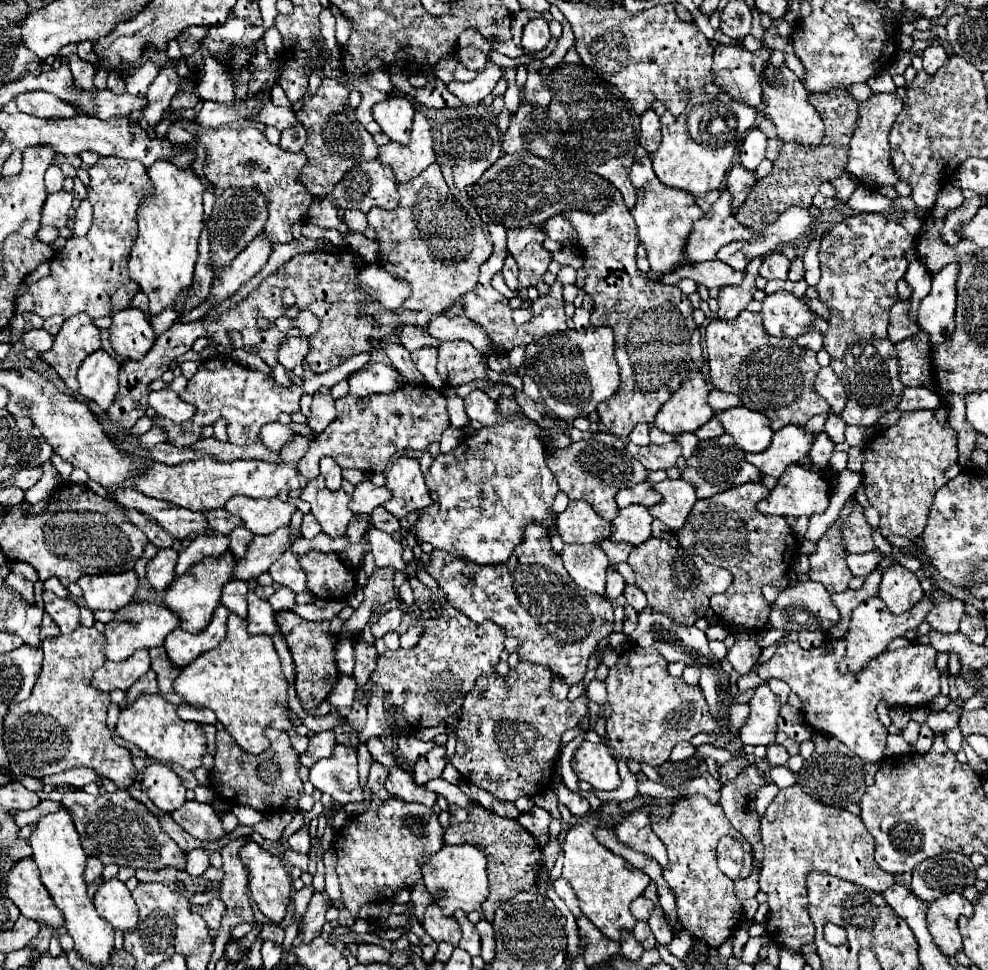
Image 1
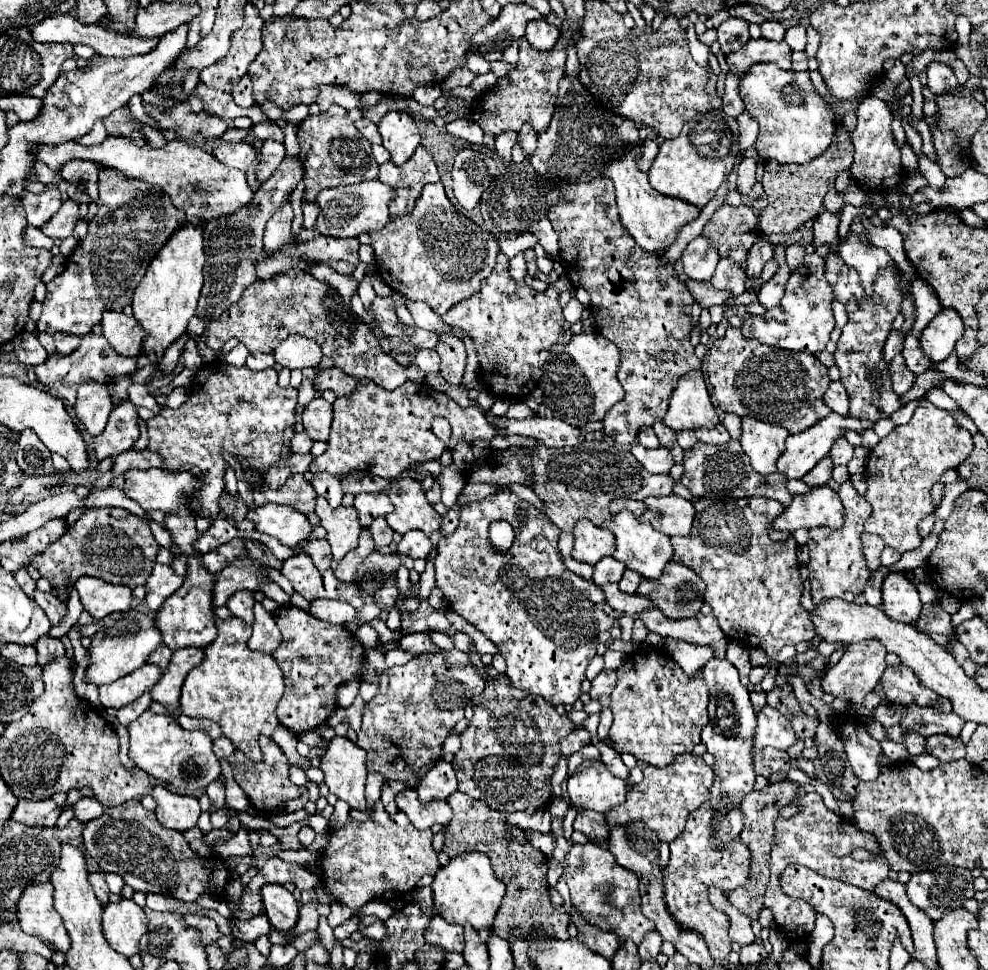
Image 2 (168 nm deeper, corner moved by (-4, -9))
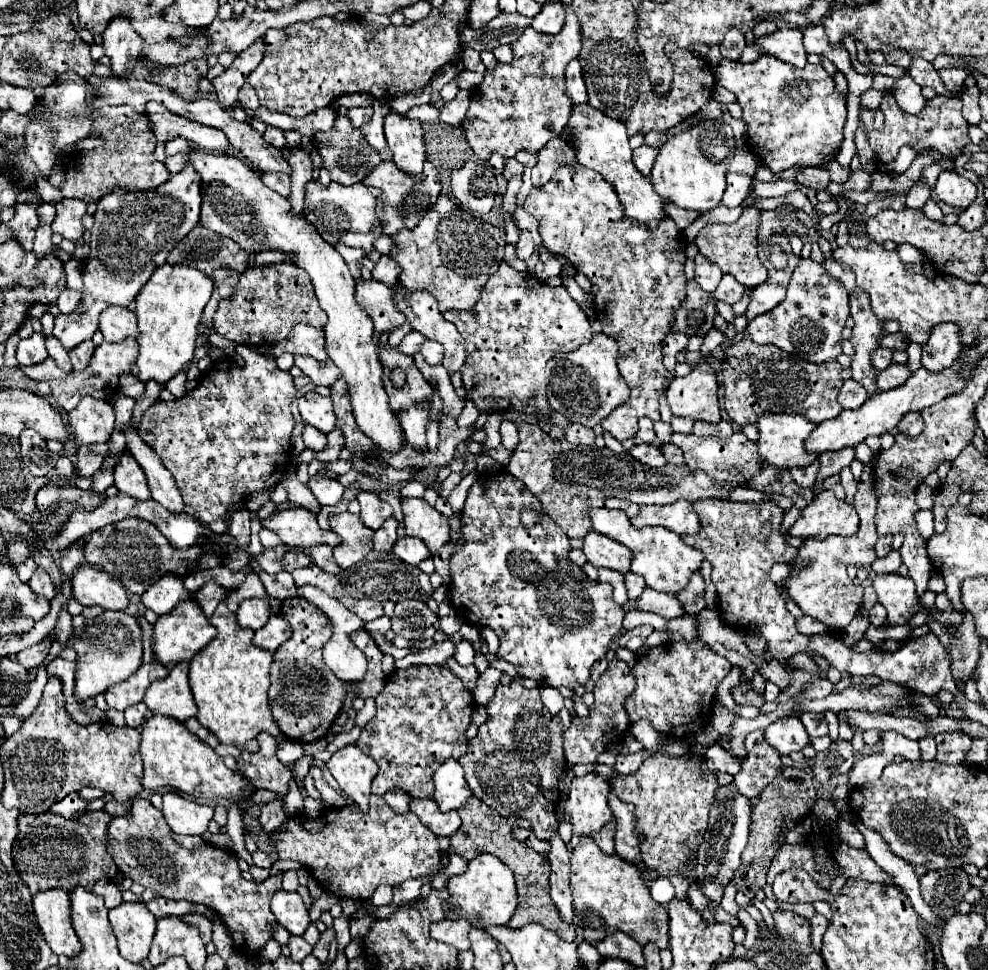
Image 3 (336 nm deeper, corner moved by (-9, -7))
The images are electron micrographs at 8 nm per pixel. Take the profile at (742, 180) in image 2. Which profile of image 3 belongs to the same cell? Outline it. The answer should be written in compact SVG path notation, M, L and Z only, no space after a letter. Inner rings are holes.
M728 173L726 181L728 181L728 185L726 185L726 191L724 191L722 205L726 205L726 207L738 207L750 195L752 179L750 179L750 175Z

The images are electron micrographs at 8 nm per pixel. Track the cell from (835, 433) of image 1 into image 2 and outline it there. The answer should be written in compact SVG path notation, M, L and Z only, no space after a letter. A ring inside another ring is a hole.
M843 437L841 441L837 441L837 445L831 447L829 457L833 459L833 467L837 467L837 465L847 465L847 463L851 461L851 457L853 457L853 447L851 447L849 441Z

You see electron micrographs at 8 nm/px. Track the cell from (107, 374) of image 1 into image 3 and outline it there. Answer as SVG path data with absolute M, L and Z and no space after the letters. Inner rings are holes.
M86 397L74 411L68 413L68 417L70 433L80 445L106 443L114 431L114 411L104 399Z

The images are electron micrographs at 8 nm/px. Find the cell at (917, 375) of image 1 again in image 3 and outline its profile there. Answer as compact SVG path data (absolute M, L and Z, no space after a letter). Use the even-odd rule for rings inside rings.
M892 363L884 371L880 371L878 389L880 391L888 391L888 389L894 389L894 387L900 387L902 383L906 383L906 379L910 379L910 375L912 375L912 371L908 369L908 365Z

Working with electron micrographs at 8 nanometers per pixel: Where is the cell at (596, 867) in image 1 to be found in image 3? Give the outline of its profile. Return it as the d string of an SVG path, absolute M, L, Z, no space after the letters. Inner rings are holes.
M580 837L578 847L570 853L570 865L570 889L584 927L584 941L592 945L614 931L624 931L640 945L654 941L660 949L668 947L668 913L650 897L650 889L636 865L604 853L592 837Z

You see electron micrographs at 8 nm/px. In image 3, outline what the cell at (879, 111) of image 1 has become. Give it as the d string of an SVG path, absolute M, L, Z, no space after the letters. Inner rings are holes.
M888 93L875 110L862 111L862 123L874 153L876 167L894 161L902 145L914 145L917 155L927 154L929 150L935 149L944 157L958 157L962 149L970 143L968 123L962 117L962 101L944 95L936 95L934 99L928 99L920 115L906 115L898 107L896 99Z

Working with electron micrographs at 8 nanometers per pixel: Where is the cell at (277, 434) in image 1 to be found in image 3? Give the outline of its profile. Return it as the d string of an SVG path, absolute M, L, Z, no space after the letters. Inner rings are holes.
M306 425L302 439L304 439L306 447L308 447L308 449L312 449L312 451L322 451L322 449L326 447L326 435L324 435L322 431L318 431L318 429L314 429L314 427L310 427L310 425Z

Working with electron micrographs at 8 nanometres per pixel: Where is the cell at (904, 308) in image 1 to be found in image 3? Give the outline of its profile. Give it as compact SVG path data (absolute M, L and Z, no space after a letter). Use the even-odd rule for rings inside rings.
M884 347L876 349L876 351L872 353L872 367L878 369L878 371L886 369L886 367L892 363L892 355L894 355L892 349L884 349Z

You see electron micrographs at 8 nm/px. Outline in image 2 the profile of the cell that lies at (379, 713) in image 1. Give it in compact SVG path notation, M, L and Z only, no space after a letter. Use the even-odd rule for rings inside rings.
M333 737L319 765L319 769L325 773L325 783L329 785L329 791L357 811L367 809L365 757L365 749L357 747L347 737Z

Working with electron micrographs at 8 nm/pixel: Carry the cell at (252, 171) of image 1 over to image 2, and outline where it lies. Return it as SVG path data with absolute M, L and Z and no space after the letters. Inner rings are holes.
M211 139L211 151L213 155L233 167L233 169L241 169L241 171L247 171L247 167L251 165L257 165L259 161L259 153L255 151L253 145L245 143L245 141L239 141L239 143L227 143L223 139Z

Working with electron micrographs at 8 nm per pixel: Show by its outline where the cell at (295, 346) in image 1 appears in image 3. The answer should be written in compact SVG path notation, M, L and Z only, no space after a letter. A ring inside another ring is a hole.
M298 323L298 327L294 327L282 343L274 345L272 351L276 357L290 353L294 357L306 355L306 357L314 357L318 361L328 359L326 345L324 345L324 331L320 331L312 325L306 325L306 323Z

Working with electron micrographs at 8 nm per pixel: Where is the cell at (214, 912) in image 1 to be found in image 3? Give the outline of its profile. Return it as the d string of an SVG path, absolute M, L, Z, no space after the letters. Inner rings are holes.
M190 913L190 915L184 915L182 921L190 923L190 925L196 925L200 929L200 935L202 935L202 941L204 943L210 943L212 941L212 921L200 913Z

